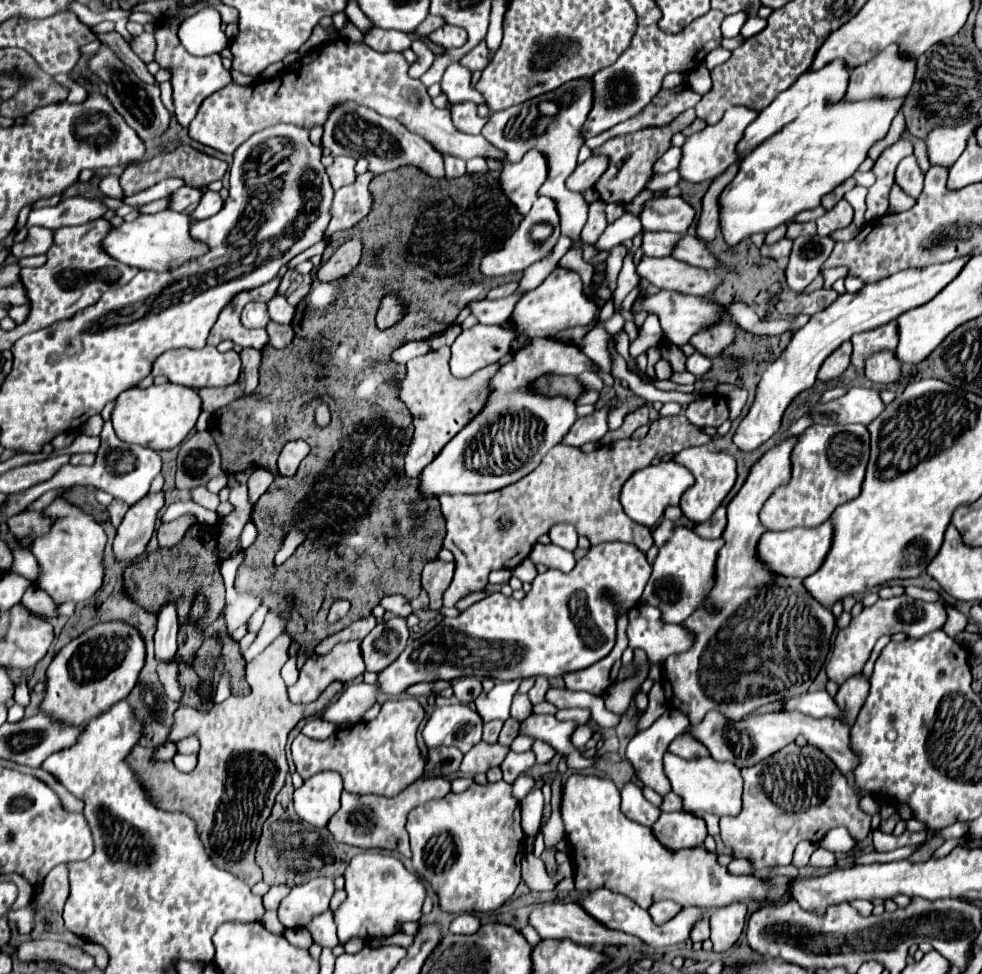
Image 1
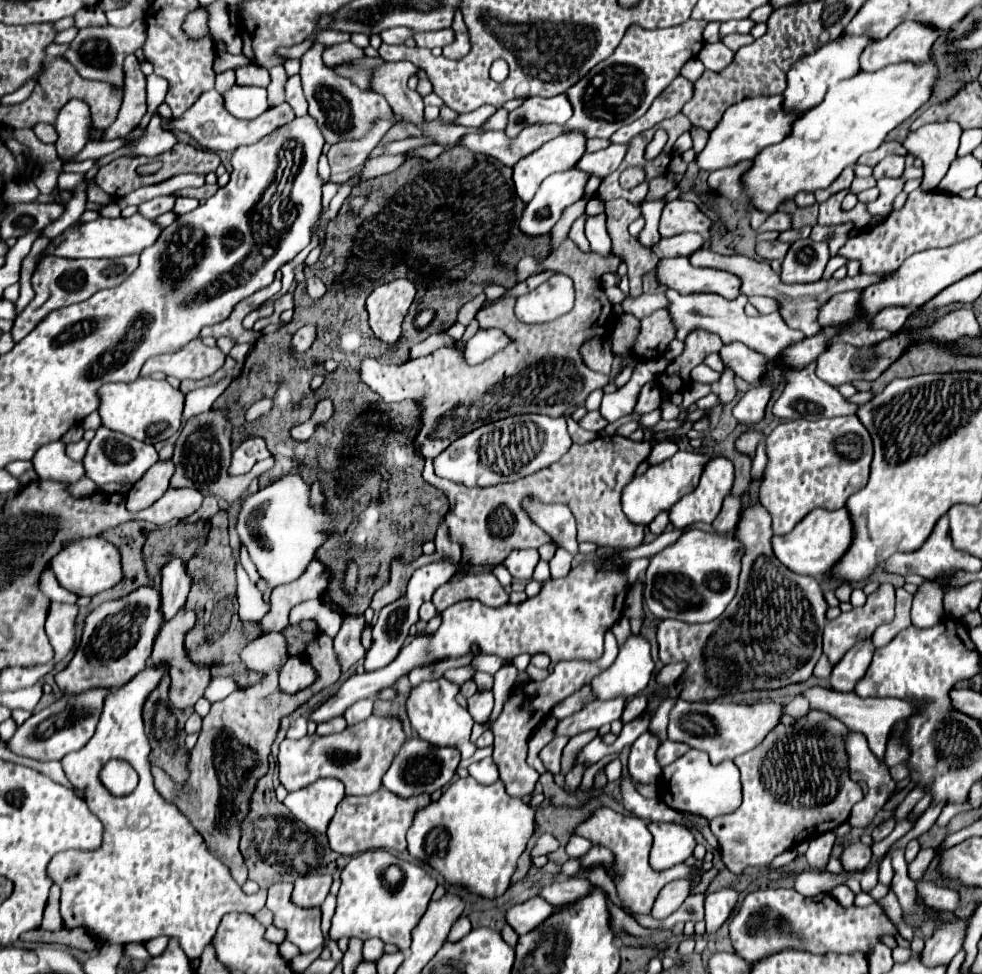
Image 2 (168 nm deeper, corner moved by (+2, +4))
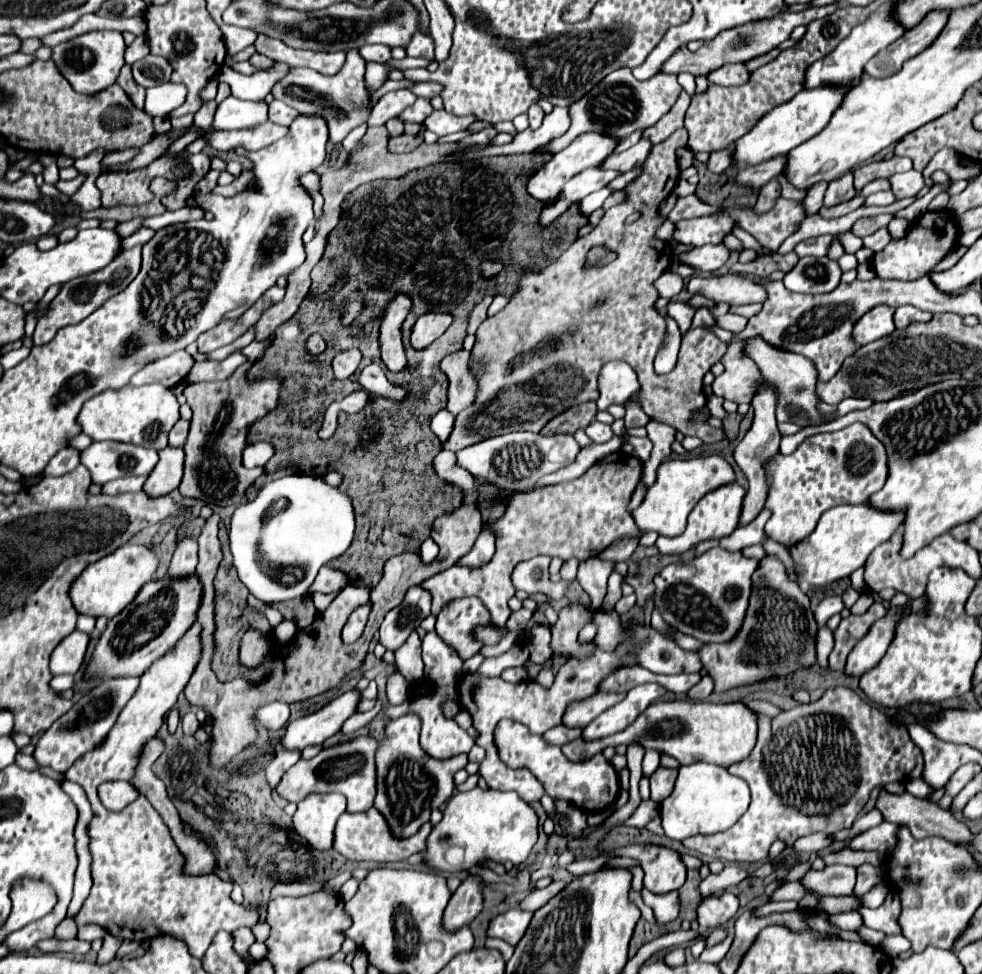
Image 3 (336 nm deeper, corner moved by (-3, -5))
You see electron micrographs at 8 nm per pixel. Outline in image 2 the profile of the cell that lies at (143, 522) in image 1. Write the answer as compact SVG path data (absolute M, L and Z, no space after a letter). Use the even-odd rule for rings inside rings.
M156 461L132 487L128 493L128 509L146 509L150 507L162 493L166 493L170 485L170 477L174 475L174 463L168 461Z

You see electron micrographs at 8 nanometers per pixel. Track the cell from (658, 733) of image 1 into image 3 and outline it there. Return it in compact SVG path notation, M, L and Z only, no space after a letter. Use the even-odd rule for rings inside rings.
M647 750L645 758L643 758L643 776L649 778L657 766L659 766L659 752Z

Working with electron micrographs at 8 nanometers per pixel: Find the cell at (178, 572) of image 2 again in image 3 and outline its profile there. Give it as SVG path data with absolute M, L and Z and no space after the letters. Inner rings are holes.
M183 538L177 542L175 554L169 566L169 578L187 578L195 574L197 566L197 542L191 538Z

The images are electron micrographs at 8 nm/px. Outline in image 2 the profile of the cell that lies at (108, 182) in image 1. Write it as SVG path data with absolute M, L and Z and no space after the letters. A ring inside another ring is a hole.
M87 159L83 162L69 162L64 163L63 170L66 172L76 172L76 173L82 173L85 174L90 170L92 167L96 165L96 160Z

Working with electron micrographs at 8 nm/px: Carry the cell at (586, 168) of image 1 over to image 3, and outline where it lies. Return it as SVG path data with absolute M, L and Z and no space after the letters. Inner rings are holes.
M639 140L629 150L621 152L621 154L611 154L609 158L605 158L601 166L603 166L603 170L619 170L619 174L625 174L625 172L641 166L645 162L649 150L651 150L651 142Z

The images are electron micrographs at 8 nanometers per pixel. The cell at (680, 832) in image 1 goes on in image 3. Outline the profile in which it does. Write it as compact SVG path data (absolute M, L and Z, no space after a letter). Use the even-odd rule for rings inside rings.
M631 844L631 846L605 851L603 855L629 856L637 860L645 872L643 884L655 894L679 890L687 876L687 868L679 852L671 848L663 848L655 844Z

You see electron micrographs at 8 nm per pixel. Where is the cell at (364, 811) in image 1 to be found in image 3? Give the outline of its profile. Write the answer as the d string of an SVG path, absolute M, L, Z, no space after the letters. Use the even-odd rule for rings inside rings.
M369 808L365 812L357 812L357 814L345 812L339 818L337 828L335 828L335 844L333 844L333 848L341 856L345 856L347 860L355 860L355 862L361 862L361 860L371 860L371 862L403 862L411 854L423 850L425 838L427 838L429 832L431 832L431 824L427 822L411 838L395 838L395 834L391 834L387 818L383 818L383 814L379 814L379 810Z

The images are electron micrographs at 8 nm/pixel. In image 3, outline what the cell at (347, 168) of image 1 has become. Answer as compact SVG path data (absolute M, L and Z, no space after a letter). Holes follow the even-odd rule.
M417 98L417 102L413 106L409 106L401 116L399 120L401 122L415 122L415 124L423 124L423 120L433 112L431 104L427 98Z

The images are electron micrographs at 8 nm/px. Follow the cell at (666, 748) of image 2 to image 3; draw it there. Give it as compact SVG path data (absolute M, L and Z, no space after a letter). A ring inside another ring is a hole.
M659 766L653 776L651 776L651 800L653 802L661 802L665 800L671 792L673 792L673 784L677 778L677 770L675 768L663 768Z

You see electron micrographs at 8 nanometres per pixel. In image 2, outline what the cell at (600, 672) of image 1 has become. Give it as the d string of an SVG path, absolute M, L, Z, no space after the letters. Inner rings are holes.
M607 631L604 638L604 653L598 661L580 661L580 659L560 661L560 663L556 663L556 667L552 669L552 673L544 681L528 681L526 685L520 685L520 687L512 689L512 693L508 695L508 699L502 707L502 713L498 715L498 719L494 719L490 723L490 731L494 733L494 739L496 739L492 759L498 765L498 773L500 773L502 783L506 785L508 795L512 795L512 797L532 795L532 791L536 787L536 781L540 777L536 773L536 769L532 769L526 763L528 739L530 739L530 733L534 731L534 727L552 711L554 705L558 705L570 693L574 693L574 689L578 689L578 685L590 683L594 675L608 669L617 654L618 642L613 632Z

